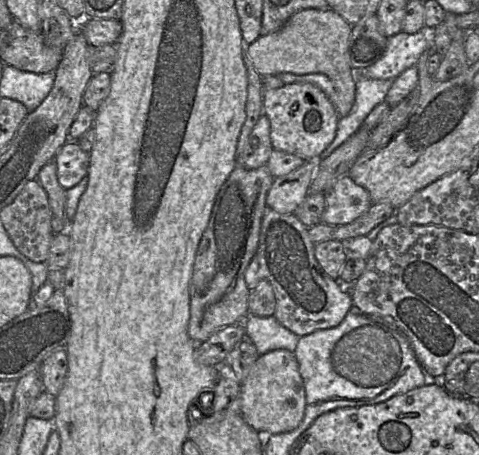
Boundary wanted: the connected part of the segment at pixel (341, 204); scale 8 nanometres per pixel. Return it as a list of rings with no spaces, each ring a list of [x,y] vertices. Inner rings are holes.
[[[348,175],[338,178],[323,195],[325,209],[321,222],[329,225],[351,223],[372,205],[368,192]]]

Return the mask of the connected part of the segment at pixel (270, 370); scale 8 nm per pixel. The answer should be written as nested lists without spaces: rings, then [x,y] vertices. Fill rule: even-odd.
[[[277,349],[260,355],[240,386],[240,414],[258,433],[272,435],[289,432],[303,420],[306,407],[305,387],[294,352]]]

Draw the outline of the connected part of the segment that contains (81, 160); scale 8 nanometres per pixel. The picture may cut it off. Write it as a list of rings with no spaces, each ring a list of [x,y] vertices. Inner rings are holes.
[[[65,143],[54,157],[59,184],[68,190],[87,176],[90,154],[77,143]]]

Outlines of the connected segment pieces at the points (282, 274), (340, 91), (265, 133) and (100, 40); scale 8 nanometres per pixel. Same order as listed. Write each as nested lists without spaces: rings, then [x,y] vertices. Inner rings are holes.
[[[266,206],[261,221],[258,248],[245,271],[245,282],[249,290],[261,280],[267,280],[272,285],[276,299],[275,318],[299,337],[337,326],[353,305],[351,296],[343,292],[337,282],[330,278],[317,262],[314,246],[308,234],[308,227],[294,213],[281,214]]]
[[[304,9],[292,15],[278,30],[259,36],[249,44],[247,54],[260,76],[280,73],[324,74],[336,91],[335,109],[339,117],[346,116],[355,100],[356,72],[349,64],[351,25],[332,9]]]
[[[262,114],[253,127],[238,163],[247,169],[256,169],[267,164],[273,150],[270,141],[270,122]]]
[[[84,18],[77,25],[89,46],[115,45],[122,33],[120,20]]]

